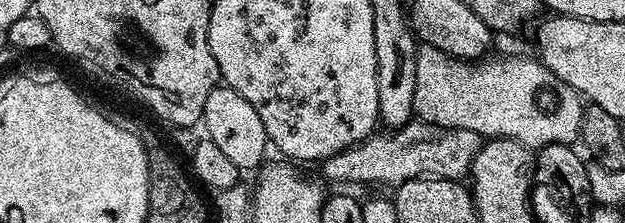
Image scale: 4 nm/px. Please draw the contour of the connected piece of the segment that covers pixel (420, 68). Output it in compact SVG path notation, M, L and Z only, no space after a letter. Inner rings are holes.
M422 46L417 52L417 72L415 73L415 109L414 116L420 122L434 123L440 127L471 129L482 137L498 139L517 139L523 146L540 149L552 143L578 142L581 133L583 99L572 87L562 86L555 95L552 111L541 108L539 96L550 86L551 74L544 63L533 59L516 59L509 55L506 59L482 58L480 61L466 61L446 55L439 48Z

